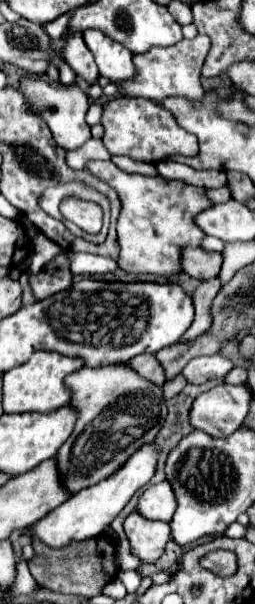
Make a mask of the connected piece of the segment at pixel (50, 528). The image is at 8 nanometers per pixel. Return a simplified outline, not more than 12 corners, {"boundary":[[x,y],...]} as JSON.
{"boundary":[[156,443],[32,525],[58,549],[104,529],[154,477]]}

